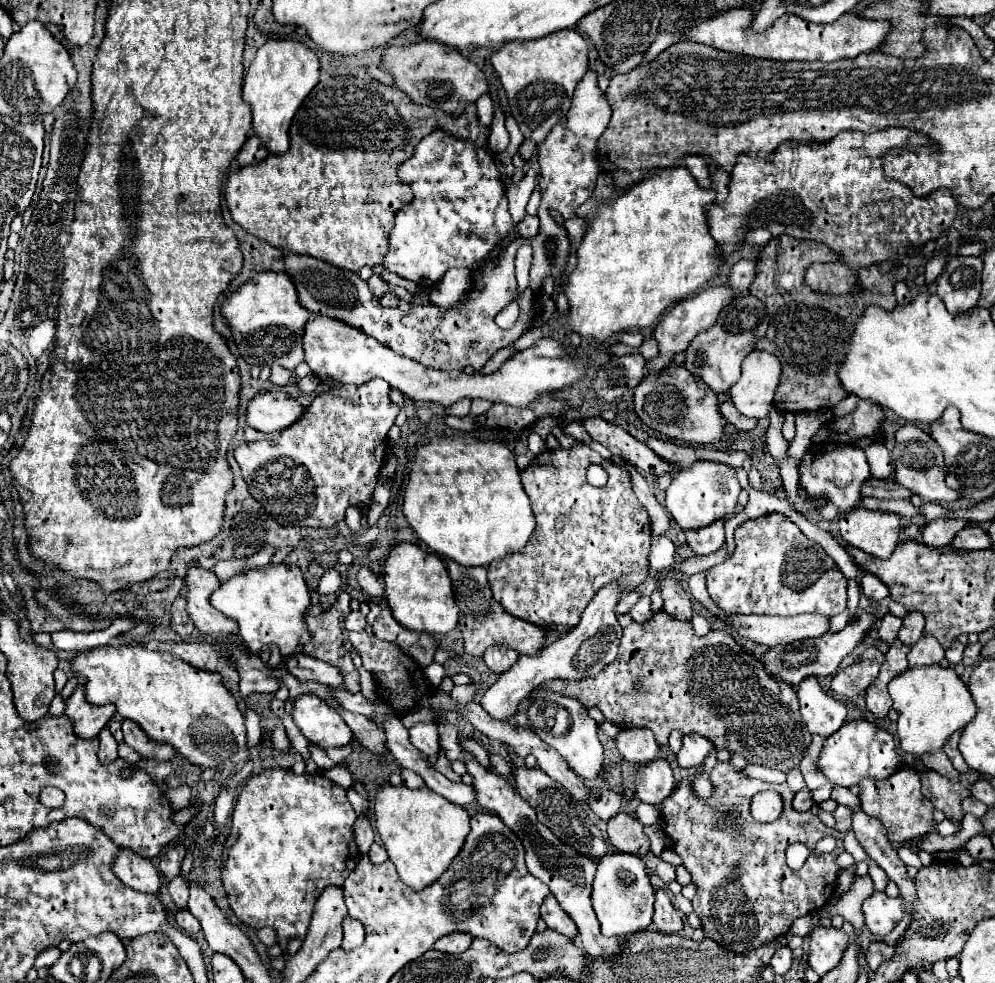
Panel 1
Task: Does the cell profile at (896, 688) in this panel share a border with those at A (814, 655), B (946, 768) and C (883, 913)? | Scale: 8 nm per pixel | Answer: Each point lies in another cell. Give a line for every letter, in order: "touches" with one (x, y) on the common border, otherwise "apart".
A: apart
B: touches (930, 752)
C: apart

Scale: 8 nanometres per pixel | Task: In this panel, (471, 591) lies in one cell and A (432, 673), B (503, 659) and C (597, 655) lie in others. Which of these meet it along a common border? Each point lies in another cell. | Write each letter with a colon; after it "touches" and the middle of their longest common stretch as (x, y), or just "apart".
A: apart
B: touches (501, 645)
C: touches (533, 654)

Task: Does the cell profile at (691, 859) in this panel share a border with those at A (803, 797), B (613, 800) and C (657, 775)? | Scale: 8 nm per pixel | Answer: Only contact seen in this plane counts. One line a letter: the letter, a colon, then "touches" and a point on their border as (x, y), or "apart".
A: touches (795, 808)
B: apart
C: touches (668, 795)

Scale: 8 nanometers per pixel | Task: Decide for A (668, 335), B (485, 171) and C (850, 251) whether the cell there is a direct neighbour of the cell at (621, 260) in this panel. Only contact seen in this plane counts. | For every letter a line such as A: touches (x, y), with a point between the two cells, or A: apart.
A: touches (676, 303)
B: apart
C: touches (709, 232)

